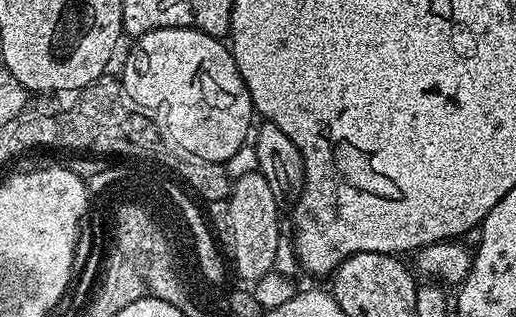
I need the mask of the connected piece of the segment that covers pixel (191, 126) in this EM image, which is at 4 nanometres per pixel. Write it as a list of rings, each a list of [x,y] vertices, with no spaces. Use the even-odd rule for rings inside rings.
[[[178,27],[153,29],[136,38],[133,44],[122,65],[120,80],[136,106],[154,122],[157,132],[166,136],[174,149],[183,148],[200,160],[225,163],[232,159],[232,155],[247,144],[252,133],[250,120],[255,120],[256,114],[229,44],[199,29]]]

